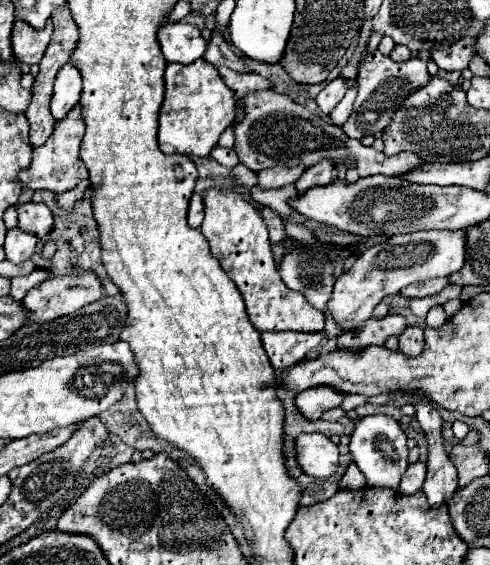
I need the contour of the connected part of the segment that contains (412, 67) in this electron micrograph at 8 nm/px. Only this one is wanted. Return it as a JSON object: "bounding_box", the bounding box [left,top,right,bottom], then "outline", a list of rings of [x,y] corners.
{"bounding_box":[343,52,431,140],"outline":[[[373,52],[359,66],[359,92],[353,104],[353,112],[347,124],[343,124],[343,130],[347,132],[347,136],[357,140],[361,140],[365,134],[385,130],[387,124],[393,120],[393,114],[399,110],[401,100],[405,100],[409,92],[423,88],[423,84],[427,84],[429,80],[431,74],[427,72],[427,64],[419,58],[411,58],[407,62],[393,62],[389,56]]]}

